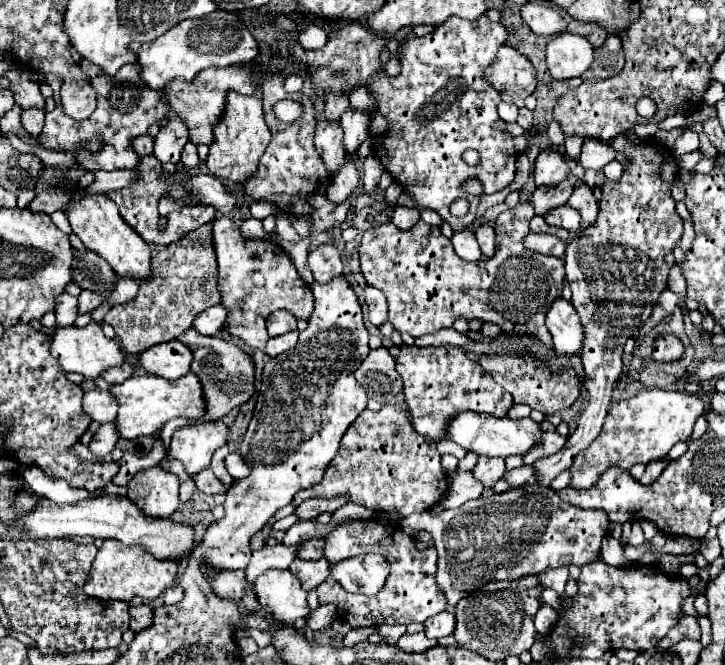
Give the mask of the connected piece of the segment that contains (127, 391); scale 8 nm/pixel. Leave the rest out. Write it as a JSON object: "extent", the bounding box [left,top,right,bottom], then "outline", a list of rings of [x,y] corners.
{"extent":[111,372,207,440],"outline":[[[189,372],[187,376],[171,382],[159,376],[131,376],[123,384],[111,386],[111,392],[119,400],[117,412],[117,430],[121,438],[133,440],[137,436],[149,436],[159,432],[167,420],[171,418],[187,418],[187,420],[201,420],[207,414],[203,384],[199,378]]]}

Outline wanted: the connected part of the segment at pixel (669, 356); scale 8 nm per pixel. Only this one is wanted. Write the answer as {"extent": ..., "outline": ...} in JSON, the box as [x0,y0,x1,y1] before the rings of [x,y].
{"extent":[651,332,685,362],"outline":[[[663,332],[653,340],[651,360],[655,362],[677,362],[683,358],[683,354],[685,354],[685,346],[675,334]]]}

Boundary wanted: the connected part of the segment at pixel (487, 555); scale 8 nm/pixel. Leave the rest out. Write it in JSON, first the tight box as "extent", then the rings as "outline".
{"extent":[399,482,609,608],"outline":[[[541,482],[527,484],[525,488],[511,488],[507,492],[487,492],[475,500],[465,502],[461,508],[443,510],[439,516],[431,516],[429,512],[411,514],[403,518],[399,526],[403,526],[403,532],[412,538],[421,530],[433,536],[435,548],[439,552],[437,584],[447,594],[447,602],[451,608],[455,608],[455,604],[463,596],[477,590],[479,586],[485,586],[487,582],[515,580],[529,574],[539,574],[547,568],[569,564],[585,566],[597,560],[601,540],[609,534],[609,518],[603,510],[579,510],[563,502],[551,486],[543,486]]]}

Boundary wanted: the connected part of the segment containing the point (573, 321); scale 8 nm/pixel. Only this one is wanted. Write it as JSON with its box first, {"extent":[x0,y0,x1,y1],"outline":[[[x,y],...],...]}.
{"extent":[545,296,583,356],"outline":[[[559,296],[545,316],[545,324],[553,336],[553,346],[563,356],[579,354],[583,348],[583,328],[569,300]]]}

